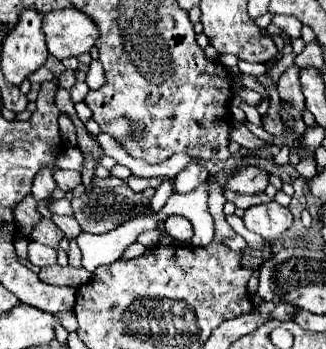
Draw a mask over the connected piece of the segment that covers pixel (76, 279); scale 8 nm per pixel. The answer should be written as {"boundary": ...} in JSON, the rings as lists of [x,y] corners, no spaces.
{"boundary":[[[51,265],[39,271],[39,279],[43,279],[45,283],[51,285],[69,285],[69,287],[81,287],[85,283],[89,283],[95,277],[95,273],[89,273],[85,267],[71,267],[71,265]]]}

